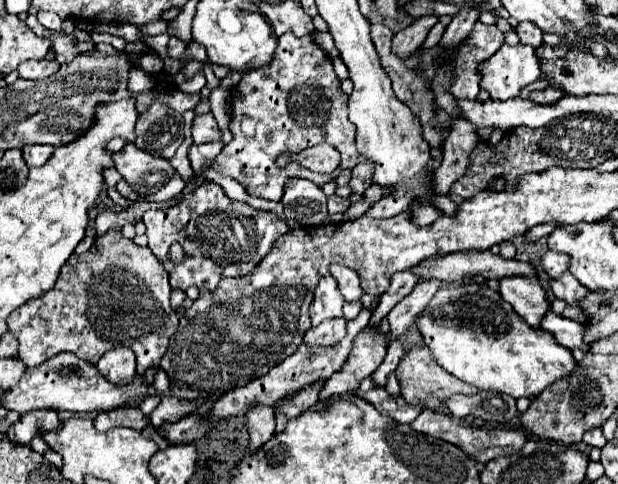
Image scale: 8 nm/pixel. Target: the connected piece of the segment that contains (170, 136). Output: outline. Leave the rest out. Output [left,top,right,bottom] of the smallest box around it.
[135,100,185,158]

